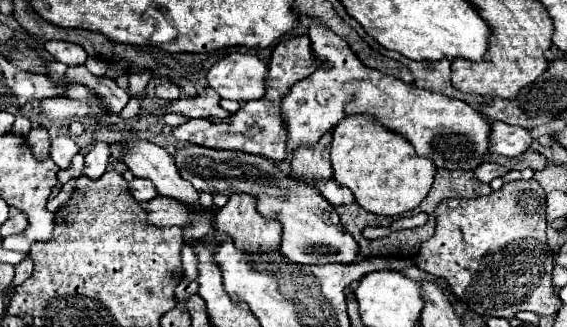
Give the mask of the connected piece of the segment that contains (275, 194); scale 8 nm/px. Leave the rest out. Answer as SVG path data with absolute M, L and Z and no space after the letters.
M187 145L177 149L175 165L183 179L187 179L197 191L207 193L249 193L257 197L257 209L263 217L279 217L283 223L283 241L281 253L293 263L353 263L359 259L357 241L341 231L341 221L335 211L327 203L325 197L319 195L317 189L305 183L297 183L287 175L287 165L279 167L271 159L263 159L259 155L239 153L239 151L219 151L207 149L201 145Z

